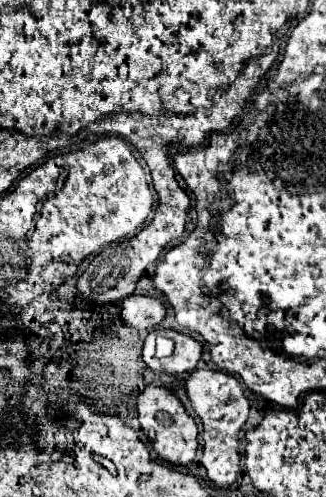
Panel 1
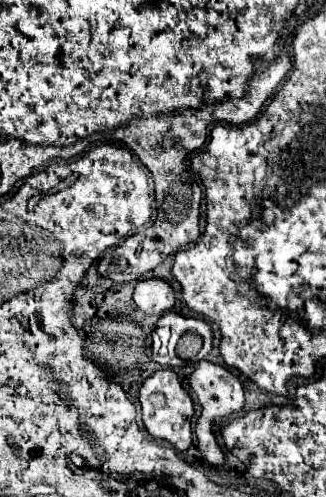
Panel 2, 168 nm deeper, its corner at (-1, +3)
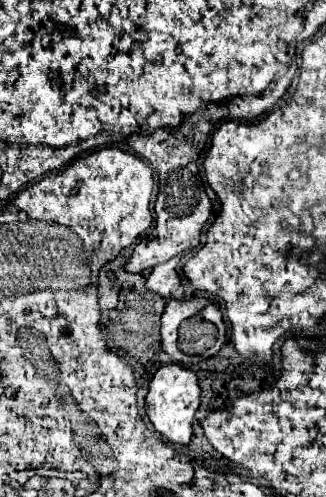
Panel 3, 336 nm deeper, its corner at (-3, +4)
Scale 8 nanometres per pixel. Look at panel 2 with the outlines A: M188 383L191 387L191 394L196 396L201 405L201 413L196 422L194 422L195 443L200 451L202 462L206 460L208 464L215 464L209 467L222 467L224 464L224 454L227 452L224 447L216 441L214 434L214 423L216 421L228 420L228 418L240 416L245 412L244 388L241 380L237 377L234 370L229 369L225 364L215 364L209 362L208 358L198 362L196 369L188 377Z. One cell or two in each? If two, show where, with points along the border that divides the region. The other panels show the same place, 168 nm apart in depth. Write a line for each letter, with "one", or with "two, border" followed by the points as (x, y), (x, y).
A: one

